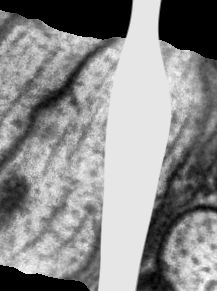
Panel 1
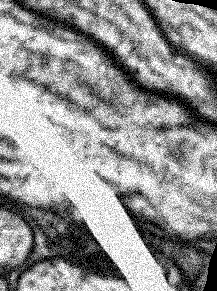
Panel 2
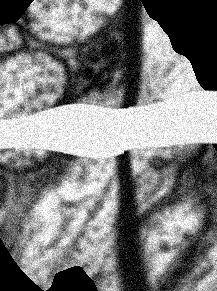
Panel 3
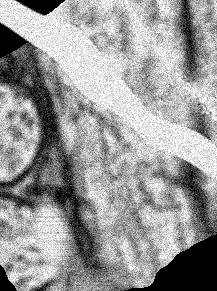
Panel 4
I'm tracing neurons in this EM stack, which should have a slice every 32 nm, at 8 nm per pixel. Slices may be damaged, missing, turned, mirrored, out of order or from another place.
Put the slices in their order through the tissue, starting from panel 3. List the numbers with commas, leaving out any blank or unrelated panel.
3, 2, 4, 1

